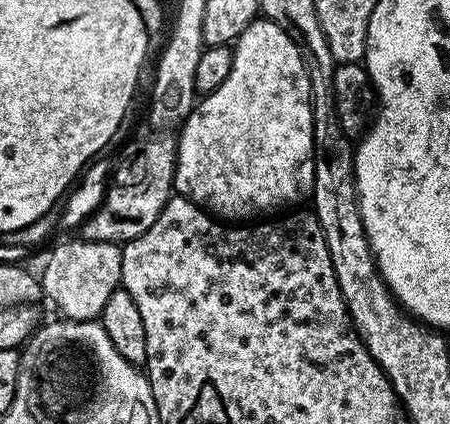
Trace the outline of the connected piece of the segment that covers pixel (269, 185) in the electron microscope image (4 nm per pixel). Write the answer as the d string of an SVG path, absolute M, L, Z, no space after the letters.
M258 18L252 20L239 34L239 38L232 45L233 61L231 62L231 74L223 81L223 86L215 90L210 96L201 96L196 101L195 107L190 112L185 123L180 125L177 142L177 169L173 175L173 190L176 195L185 196L195 204L208 210L214 217L225 222L253 222L264 212L273 212L276 208L285 208L296 200L301 200L313 191L313 115L311 114L311 102L309 101L309 79L301 52L297 49L297 43L276 24L274 20Z

